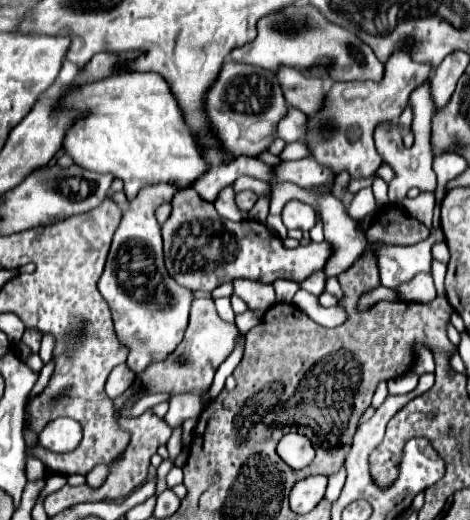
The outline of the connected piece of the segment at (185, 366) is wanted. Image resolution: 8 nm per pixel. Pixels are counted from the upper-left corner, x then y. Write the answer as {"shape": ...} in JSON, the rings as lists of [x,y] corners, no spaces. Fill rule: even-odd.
{"shape":[[[197,291],[194,293],[193,304],[191,304],[191,316],[189,316],[189,326],[185,330],[185,336],[177,350],[169,354],[169,358],[161,362],[151,362],[149,368],[141,374],[135,376],[133,384],[133,396],[125,402],[125,410],[129,410],[135,402],[139,402],[143,396],[149,394],[169,394],[169,398],[177,394],[203,394],[209,390],[213,384],[213,376],[221,362],[231,354],[235,346],[239,330],[235,324],[223,322],[217,312],[215,312],[214,301],[210,292]]]}

